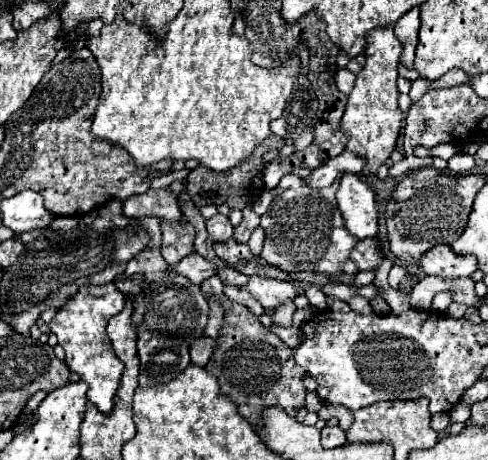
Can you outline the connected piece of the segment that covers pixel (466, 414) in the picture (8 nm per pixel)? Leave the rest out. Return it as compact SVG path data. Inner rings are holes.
M458 404L456 408L454 408L450 412L450 425L456 422L466 422L468 421L470 416L471 416L471 409Z

